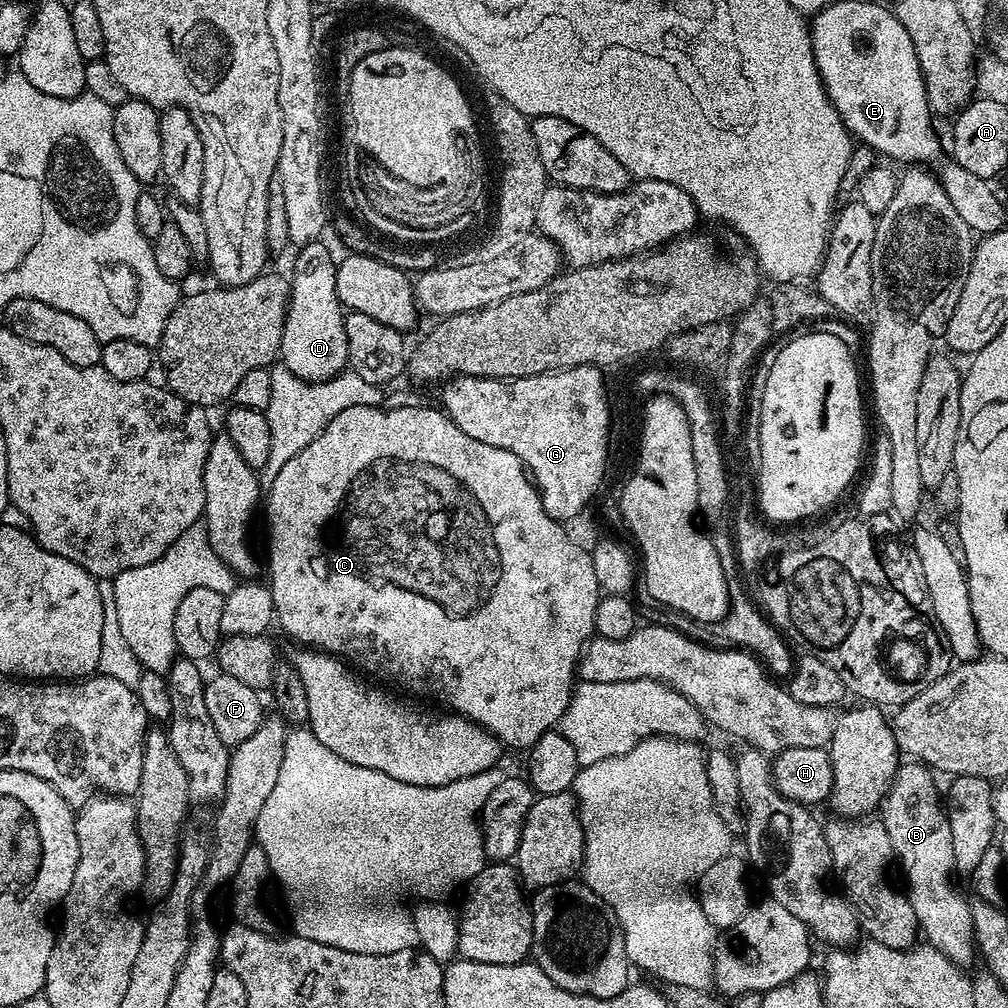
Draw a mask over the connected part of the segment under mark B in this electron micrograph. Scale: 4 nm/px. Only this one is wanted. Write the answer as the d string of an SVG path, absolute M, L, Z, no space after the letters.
M901 763L888 793L884 795L878 816L890 834L895 863L900 863L904 871L904 880L908 883L906 895L910 906L914 906L914 918L923 939L960 968L967 969L968 963L978 956L972 904L952 885L956 866L954 845L950 838L948 814L942 803L942 792L936 789L935 778L933 769L927 764Z

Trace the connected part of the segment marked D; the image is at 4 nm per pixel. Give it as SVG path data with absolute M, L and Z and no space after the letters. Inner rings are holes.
M324 242L305 244L299 249L290 271L288 313L284 319L279 359L283 367L303 380L329 380L348 368L345 309L336 293L336 266Z

